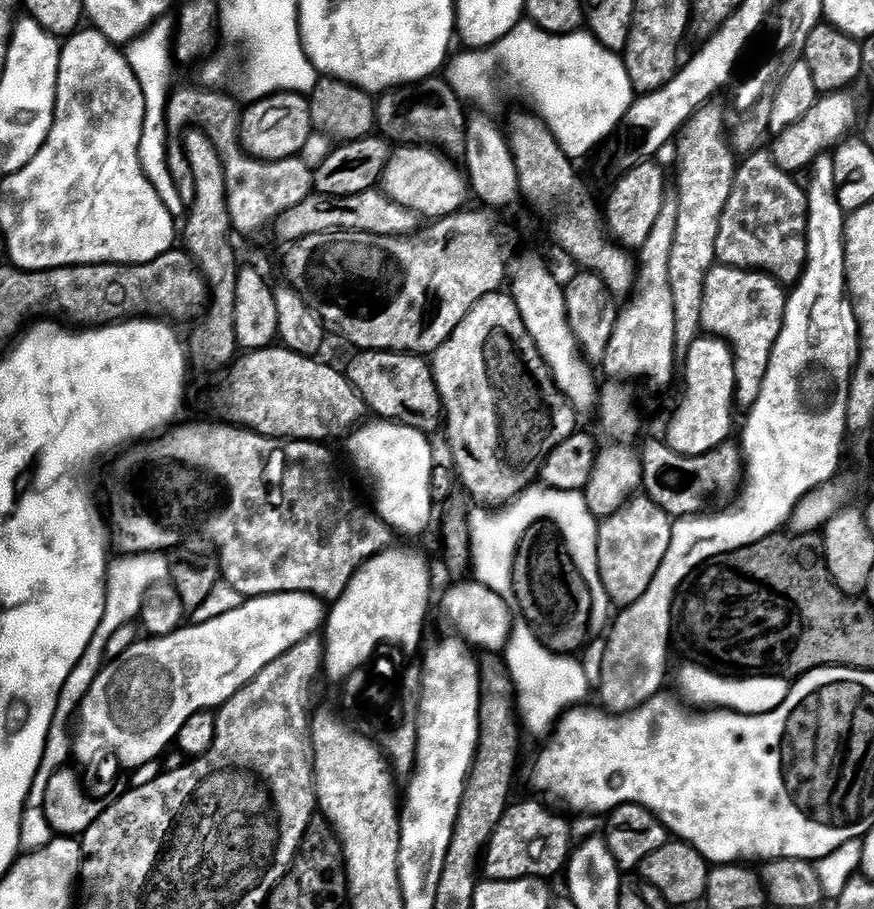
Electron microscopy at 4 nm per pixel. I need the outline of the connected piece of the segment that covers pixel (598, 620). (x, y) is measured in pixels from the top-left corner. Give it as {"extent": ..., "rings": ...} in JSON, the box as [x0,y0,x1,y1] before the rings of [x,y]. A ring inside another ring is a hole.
{"extent":[511,486,614,625],"rings":[[[533,486],[511,502],[516,505],[516,532],[531,533],[533,529],[540,526],[535,524],[549,520],[552,523],[549,525],[554,526],[555,531],[567,541],[568,553],[572,555],[572,560],[578,566],[582,578],[592,588],[592,619],[597,625],[604,623],[607,625],[608,611],[613,611],[614,605],[602,580],[598,564],[598,538],[600,537],[598,518],[590,510],[583,491],[563,492],[557,488]]]}

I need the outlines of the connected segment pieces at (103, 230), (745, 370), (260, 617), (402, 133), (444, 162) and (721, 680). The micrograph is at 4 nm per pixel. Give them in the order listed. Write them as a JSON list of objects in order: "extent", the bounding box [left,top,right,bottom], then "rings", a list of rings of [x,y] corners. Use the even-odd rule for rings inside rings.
[{"extent":[4,26,178,272],"rings":[[[88,26],[77,30],[63,41],[60,51],[60,78],[58,80],[58,94],[56,95],[56,126],[48,143],[30,163],[20,172],[11,173],[4,184],[8,191],[8,256],[13,265],[24,268],[28,272],[41,272],[47,268],[69,268],[75,264],[145,264],[162,254],[173,251],[178,240],[178,220],[166,210],[158,190],[144,175],[140,147],[144,137],[144,123],[146,122],[146,94],[138,82],[136,72],[130,66],[127,55],[117,45],[111,44],[101,32]]]},{"extent":[700,264,788,409],"rings":[[[721,264],[710,270],[700,326],[707,335],[719,336],[736,345],[736,404],[739,409],[752,408],[761,394],[774,346],[784,328],[788,298],[785,285],[771,273]]]},{"extent":[128,592,327,710],"rings":[[[279,592],[249,597],[240,604],[200,624],[185,625],[168,636],[138,640],[128,649],[142,660],[152,658],[162,666],[176,666],[176,674],[184,674],[188,694],[192,694],[188,710],[219,710],[227,700],[234,698],[234,694],[238,694],[238,690],[262,674],[270,662],[286,654],[298,642],[315,635],[327,621],[325,601],[310,592]]]},{"extent":[376,78,469,145],"rings":[[[429,78],[418,84],[409,84],[402,88],[393,88],[379,97],[376,105],[378,128],[392,142],[436,142],[463,145],[468,138],[469,113],[464,112],[465,101],[460,93],[454,91],[452,85],[444,78]]]},{"extent":[383,146,470,218],"rings":[[[400,146],[395,149],[392,161],[384,172],[383,191],[389,198],[419,213],[422,218],[439,218],[461,211],[470,200],[470,180],[432,146]]]},{"extent":[680,662,790,716],"rings":[[[695,662],[686,664],[688,665],[680,672],[680,688],[684,691],[685,696],[683,699],[689,705],[697,704],[700,707],[697,709],[700,710],[727,710],[729,712],[740,712],[744,716],[761,716],[782,707],[790,691],[789,681],[779,676],[748,674],[743,678],[737,678],[732,674],[705,670]],[[735,678],[740,680],[735,680]]]}]

